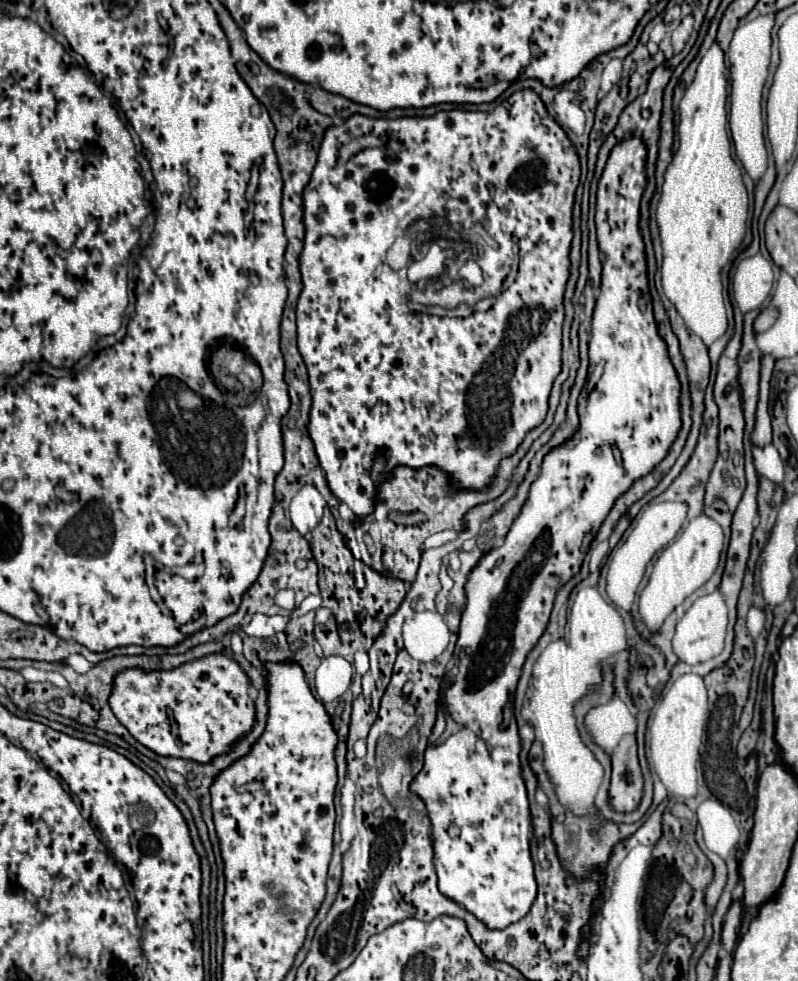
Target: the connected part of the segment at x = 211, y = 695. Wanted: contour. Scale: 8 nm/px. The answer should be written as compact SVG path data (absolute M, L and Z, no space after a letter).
M223 653L195 659L171 671L127 669L115 677L109 705L121 725L151 751L197 763L209 763L209 759L229 753L255 723L249 677L233 657Z

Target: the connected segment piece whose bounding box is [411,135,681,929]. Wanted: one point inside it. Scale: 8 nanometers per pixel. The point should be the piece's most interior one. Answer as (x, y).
(471, 782)

